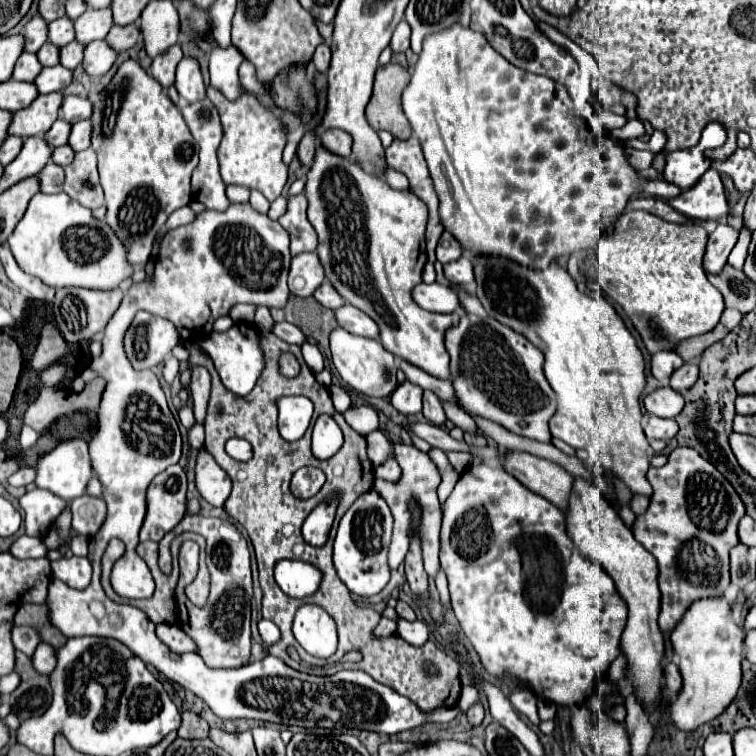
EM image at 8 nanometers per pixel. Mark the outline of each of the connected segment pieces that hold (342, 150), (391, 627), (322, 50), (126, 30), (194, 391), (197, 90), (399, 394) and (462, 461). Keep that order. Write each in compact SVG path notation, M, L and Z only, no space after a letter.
M326 129L320 139L322 139L322 143L328 151L332 151L336 155L342 155L342 157L350 157L350 153L352 153L352 135L348 135L346 131Z
M382 617L382 621L376 626L374 629L374 634L378 635L378 637L387 637L396 633L397 623L395 620L386 619L386 617Z
M322 43L320 47L316 47L314 57L312 57L314 67L316 67L318 71L326 73L328 67L330 67L330 55L332 55L332 53L330 53L330 45L328 45L328 43Z
M134 23L132 25L124 25L124 27L122 25L114 25L110 29L106 41L112 43L112 47L116 51L126 51L126 49L130 49L130 47L136 45L136 41L138 41L140 35L142 35L140 33L140 27L134 25Z
M194 367L192 369L190 397L192 397L192 403L194 403L196 421L202 423L204 417L206 417L208 399L210 399L210 375L208 375L208 371L204 367Z
M184 57L178 63L174 85L180 93L180 97L184 97L188 103L196 103L196 101L202 101L206 97L206 85L202 81L198 61L192 57Z
M404 381L394 393L392 393L392 405L400 413L420 413L422 411L422 389Z
M450 451L448 453L448 459L450 459L450 465L458 471L458 473L464 473L472 461L472 455L470 453L458 453L458 451Z

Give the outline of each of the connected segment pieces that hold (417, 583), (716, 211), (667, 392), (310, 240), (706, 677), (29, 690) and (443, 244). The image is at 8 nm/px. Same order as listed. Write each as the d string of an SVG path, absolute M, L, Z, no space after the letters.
M412 533L410 537L410 549L406 555L406 579L414 595L422 595L428 589L428 575L422 567L422 547L420 547L420 535Z
M708 169L694 187L682 191L668 203L678 213L684 213L686 217L692 217L696 221L716 221L728 213L724 185L718 171L714 169Z
M656 387L644 397L644 407L656 417L676 417L684 407L684 397L672 387Z
M290 195L288 197L288 209L278 219L278 223L288 231L290 235L290 253L298 255L304 251L316 251L316 231L306 219L308 201L304 195Z
M724 595L696 599L670 635L674 653L680 657L680 673L684 679L678 699L670 705L670 717L680 729L694 731L720 715L736 697L742 677L740 661L744 631L732 621L730 611L730 603Z
M18 651L16 659L16 671L22 675L22 683L8 701L12 705L12 713L16 713L24 721L34 715L42 715L50 707L52 687L50 677L38 673L24 653Z
M442 233L438 247L436 247L436 259L444 265L450 261L456 261L460 255L462 255L462 249L460 249L460 245L456 245L456 239L452 239L452 235Z

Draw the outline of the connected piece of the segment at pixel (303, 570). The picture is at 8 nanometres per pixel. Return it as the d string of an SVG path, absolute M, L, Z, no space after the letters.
M280 561L274 569L276 583L280 589L296 599L312 595L320 585L320 571L304 561Z

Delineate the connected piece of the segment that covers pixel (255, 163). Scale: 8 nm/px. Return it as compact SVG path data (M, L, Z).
M210 85L208 99L216 105L222 127L224 127L224 137L218 147L222 181L230 185L242 185L248 189L256 189L268 201L278 199L288 179L288 165L282 161L282 149L288 141L286 127L280 123L280 119L270 109L262 107L260 101L250 91L244 91L238 99L230 101L218 89Z

